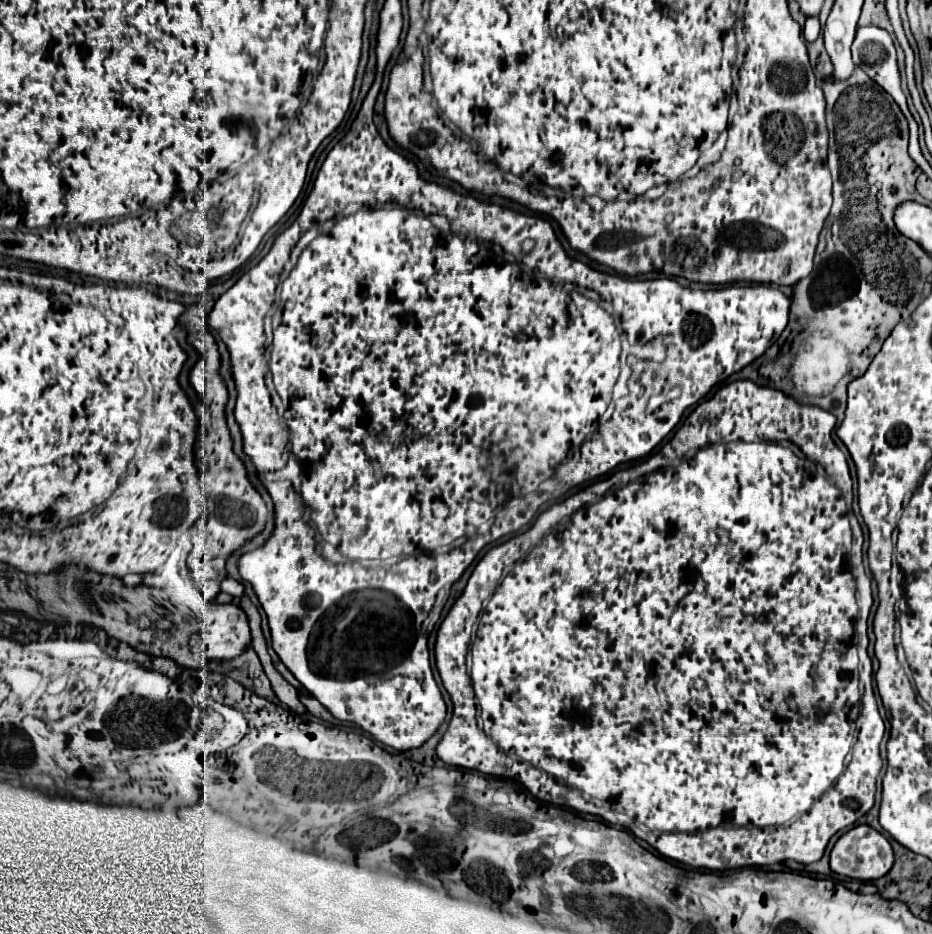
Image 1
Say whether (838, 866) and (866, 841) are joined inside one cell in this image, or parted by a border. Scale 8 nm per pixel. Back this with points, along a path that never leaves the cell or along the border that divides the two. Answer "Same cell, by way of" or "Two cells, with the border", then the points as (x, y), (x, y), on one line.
Same cell, by way of (851, 857)

